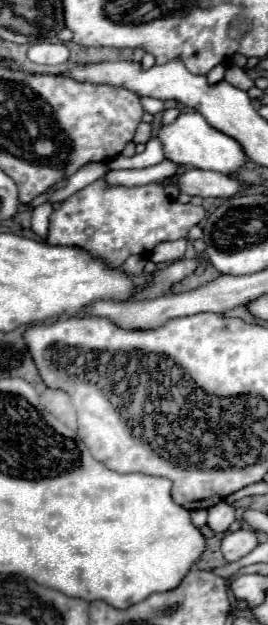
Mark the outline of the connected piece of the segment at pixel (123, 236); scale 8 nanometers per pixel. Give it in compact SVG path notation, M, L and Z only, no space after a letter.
M97 180L69 196L57 210L53 210L47 244L83 248L109 268L117 268L131 254L149 254L159 242L185 238L187 232L205 218L205 214L203 206L169 200L161 184L107 188L103 180Z

